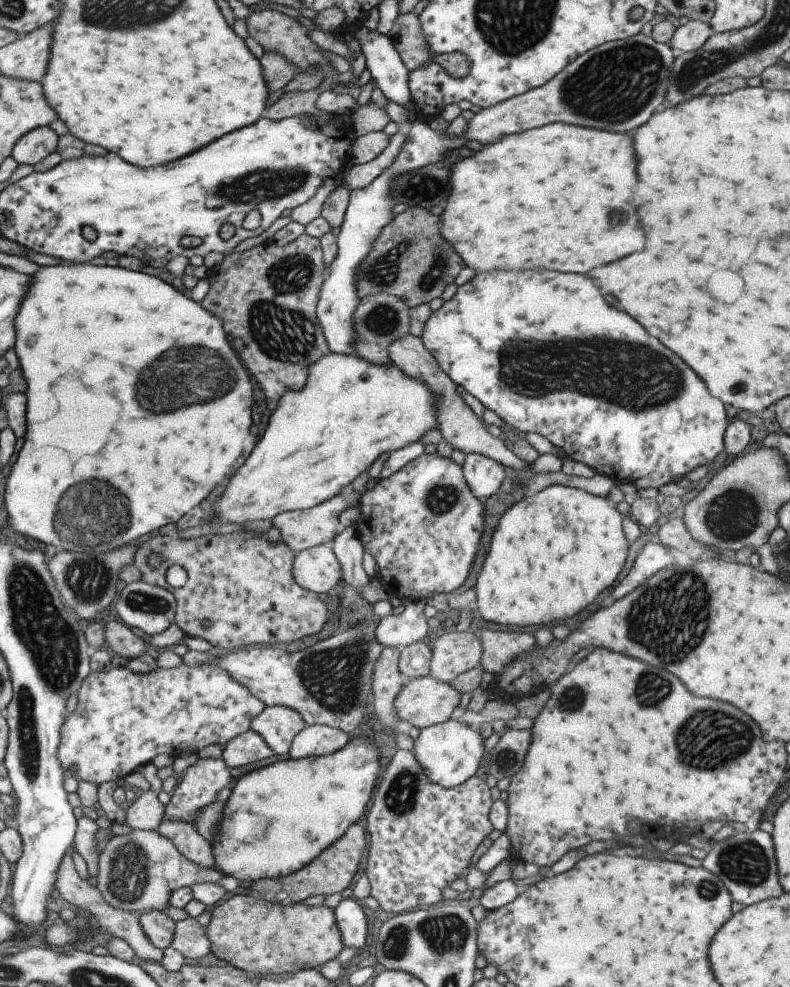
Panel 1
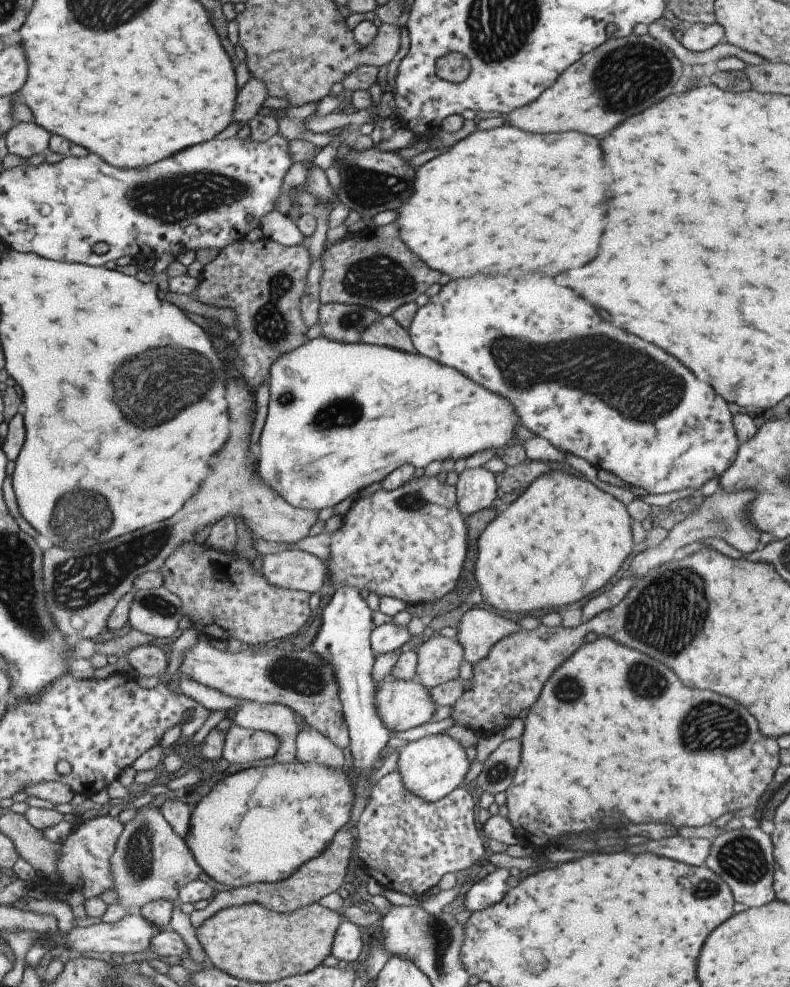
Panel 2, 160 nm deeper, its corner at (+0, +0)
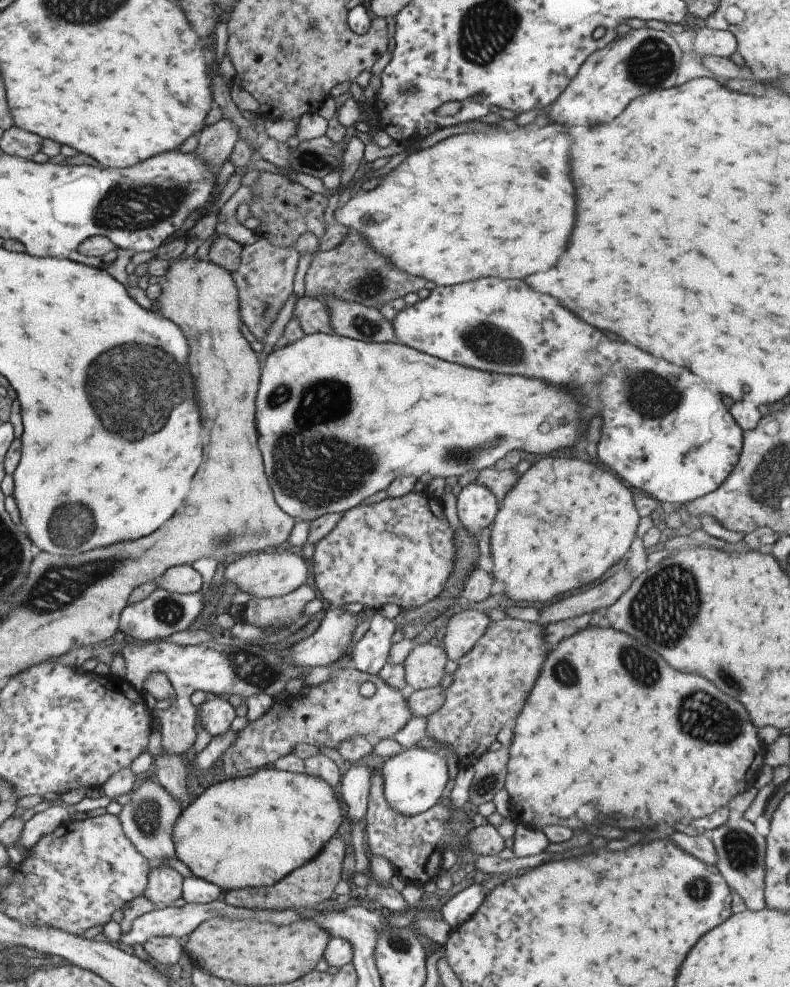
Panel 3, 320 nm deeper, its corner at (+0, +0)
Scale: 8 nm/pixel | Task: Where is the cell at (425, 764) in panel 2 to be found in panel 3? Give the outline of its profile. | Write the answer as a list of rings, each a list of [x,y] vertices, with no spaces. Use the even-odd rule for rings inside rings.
[[[411,748],[386,759],[381,766],[382,795],[398,815],[412,817],[425,812],[437,802],[447,784],[445,755],[435,749]]]

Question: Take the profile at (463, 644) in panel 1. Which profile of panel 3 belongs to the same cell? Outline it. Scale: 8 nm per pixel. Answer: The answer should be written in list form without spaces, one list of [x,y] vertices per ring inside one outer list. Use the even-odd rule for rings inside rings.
[[[429,642],[413,644],[402,662],[409,691],[437,686],[447,659],[442,648],[433,646]]]

